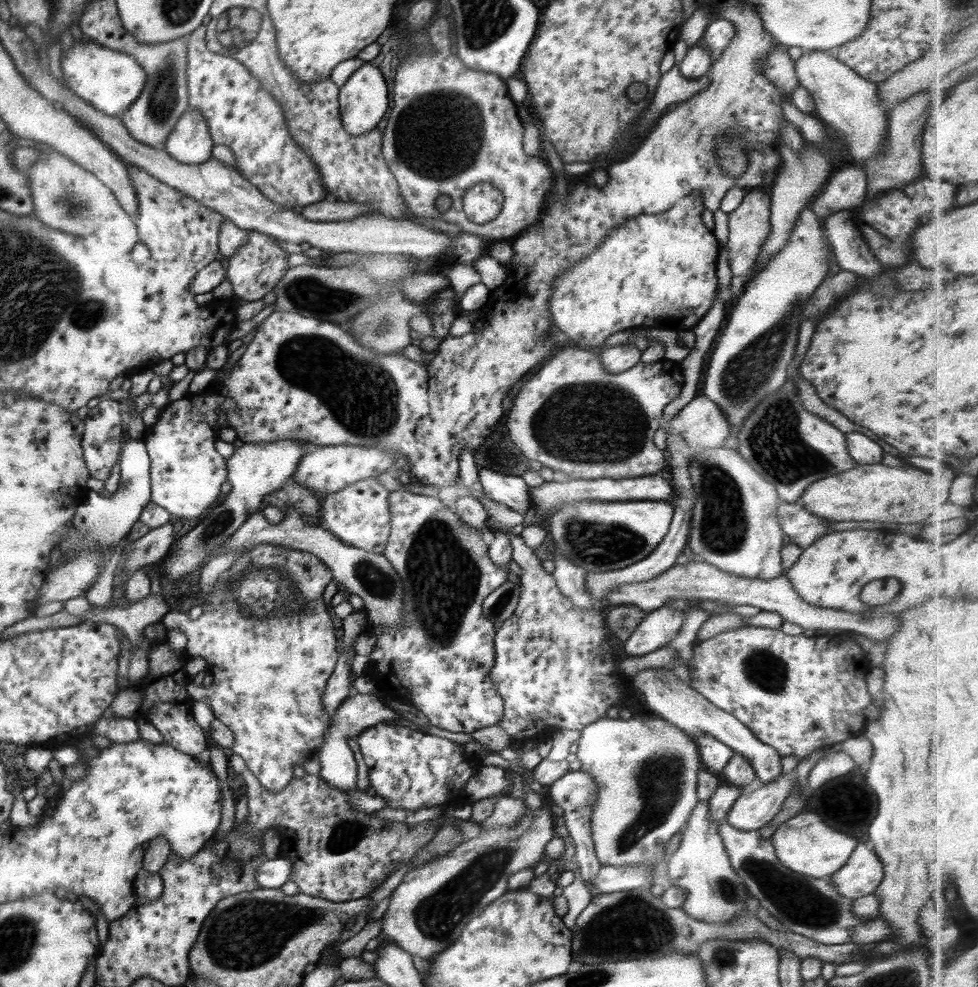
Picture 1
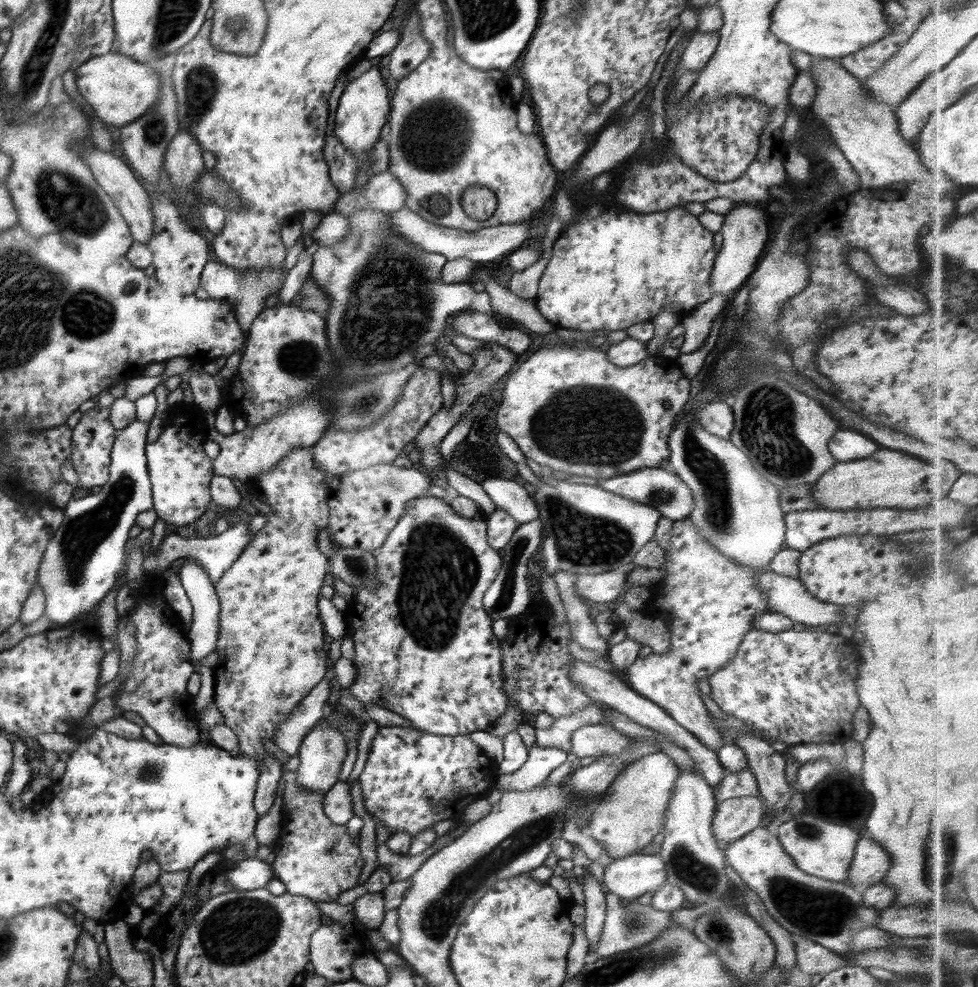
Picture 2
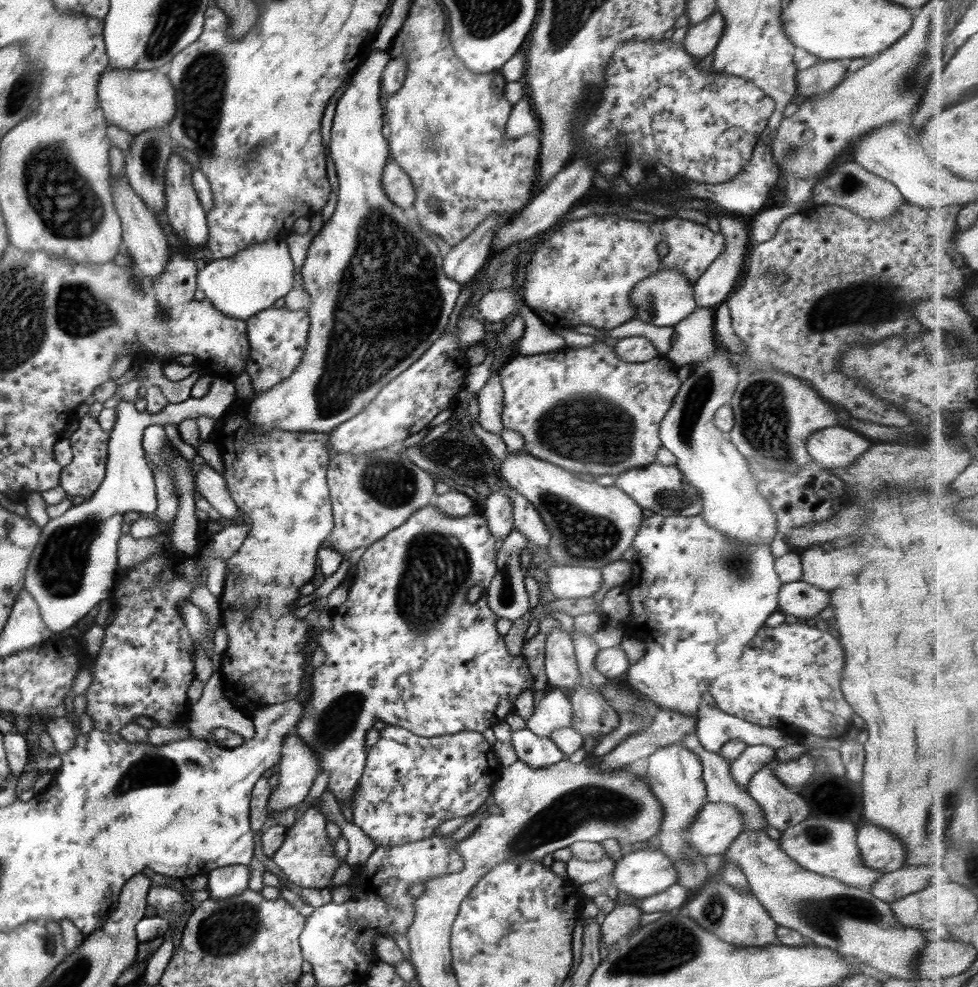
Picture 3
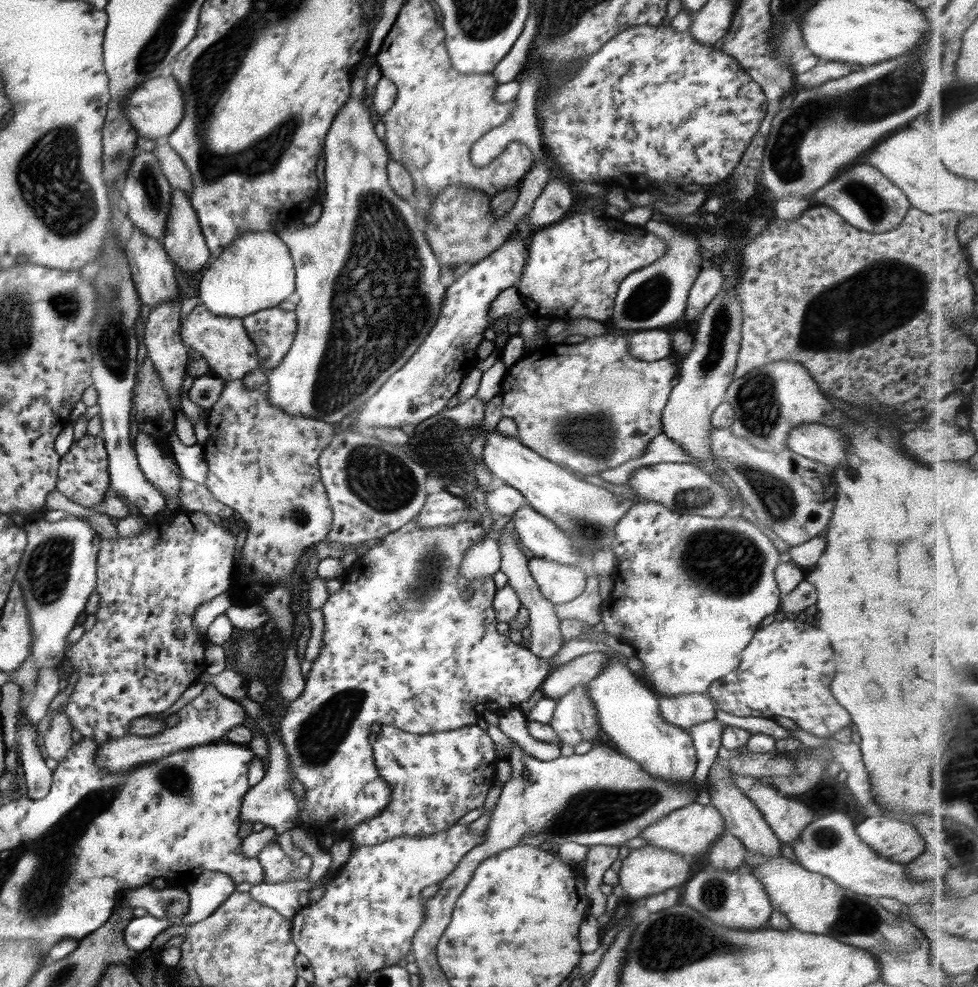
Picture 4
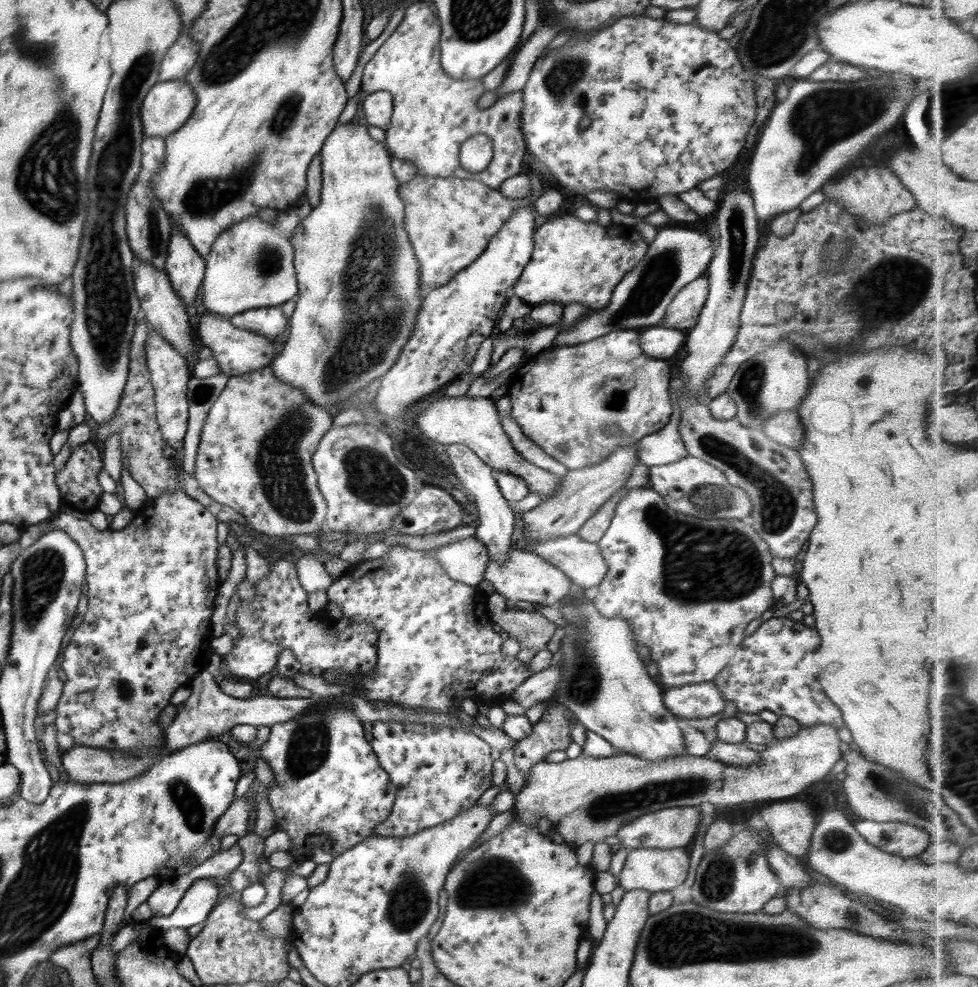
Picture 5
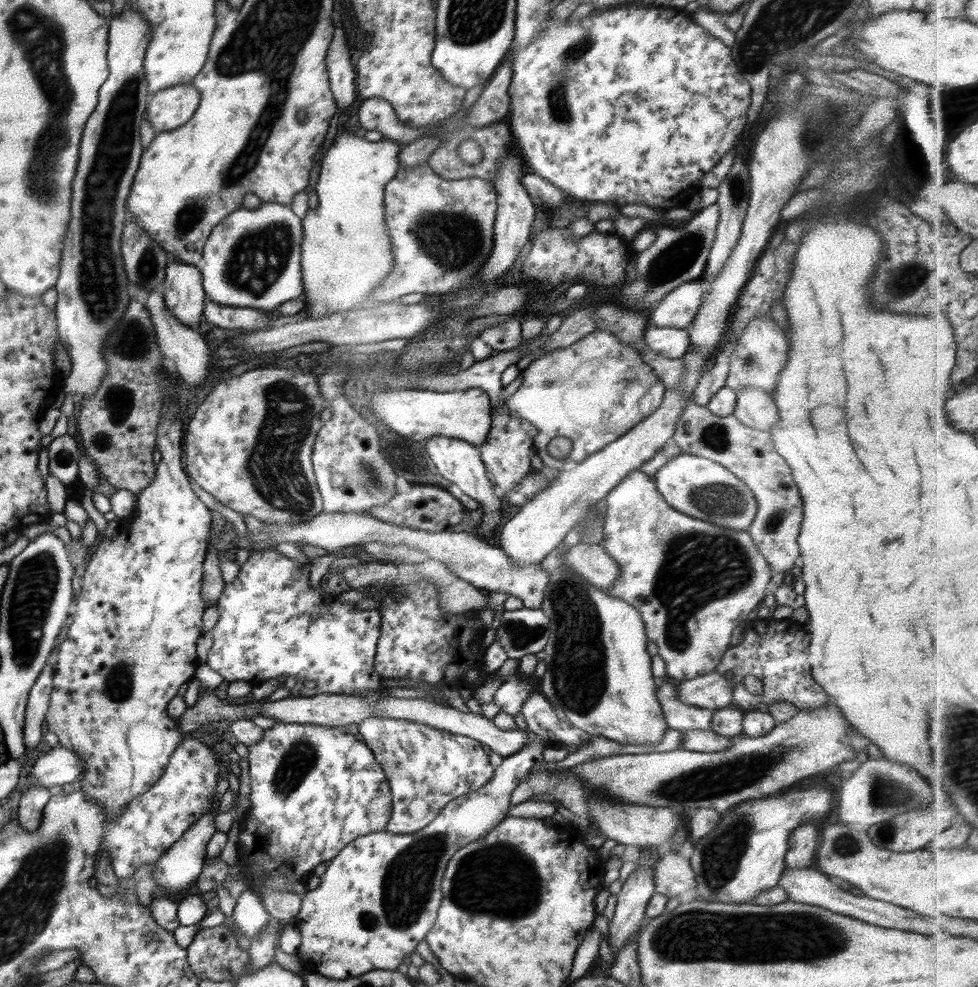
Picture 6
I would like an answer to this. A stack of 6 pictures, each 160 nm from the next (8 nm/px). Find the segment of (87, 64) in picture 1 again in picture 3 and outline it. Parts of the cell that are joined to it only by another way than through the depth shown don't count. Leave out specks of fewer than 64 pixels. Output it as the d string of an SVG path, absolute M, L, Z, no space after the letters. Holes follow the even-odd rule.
M110 67L98 79L97 99L109 124L115 124L132 135L148 129L162 129L176 114L174 87L166 74L158 69L124 70Z

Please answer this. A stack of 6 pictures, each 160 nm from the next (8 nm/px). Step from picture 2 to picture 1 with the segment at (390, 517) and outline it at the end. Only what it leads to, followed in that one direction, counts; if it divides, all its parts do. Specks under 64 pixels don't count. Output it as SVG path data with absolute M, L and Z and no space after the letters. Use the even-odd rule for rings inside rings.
M373 476L327 495L322 504L323 527L344 544L382 555L391 533L390 493Z

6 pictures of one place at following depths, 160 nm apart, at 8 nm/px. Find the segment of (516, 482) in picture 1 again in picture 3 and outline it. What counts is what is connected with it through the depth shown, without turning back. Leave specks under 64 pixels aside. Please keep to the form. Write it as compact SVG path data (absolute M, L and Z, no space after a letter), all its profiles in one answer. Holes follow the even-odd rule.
M512 488L505 492L512 501L514 529L522 531L522 534L526 535L532 549L547 549L551 534L533 504Z

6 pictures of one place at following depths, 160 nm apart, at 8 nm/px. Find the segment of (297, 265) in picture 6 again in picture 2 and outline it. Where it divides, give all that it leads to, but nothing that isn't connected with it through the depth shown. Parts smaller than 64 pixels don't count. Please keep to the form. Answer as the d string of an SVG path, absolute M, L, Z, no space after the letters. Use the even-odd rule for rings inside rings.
M209 261L201 272L199 286L209 294L210 299L226 299L234 308L236 320L242 327L242 332L247 334L252 322L265 310L265 299L271 294L278 294L282 288L283 268L232 268L219 261Z

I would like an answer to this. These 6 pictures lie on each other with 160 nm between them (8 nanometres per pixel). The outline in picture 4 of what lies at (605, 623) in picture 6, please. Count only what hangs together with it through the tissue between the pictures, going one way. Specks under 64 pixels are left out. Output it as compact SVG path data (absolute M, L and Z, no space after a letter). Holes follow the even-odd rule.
M601 652L600 654L606 655L606 665L604 665L602 673L592 680L592 683L586 685L588 698L594 703L597 710L596 718L598 718L598 721L596 722L600 726L600 730L615 742L615 750L637 762L654 778L661 778L670 782L683 782L683 784L691 782L698 759L688 730L670 725L662 719L659 712L660 696L644 682L639 673L631 672L619 656Z

